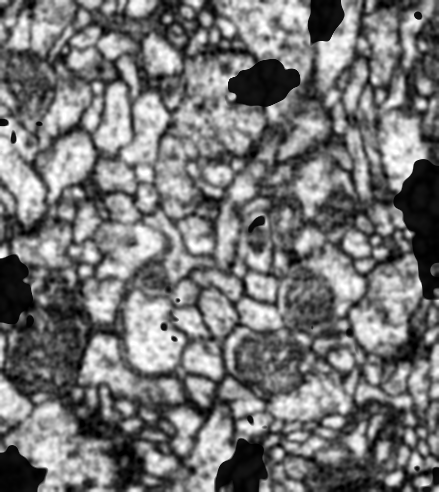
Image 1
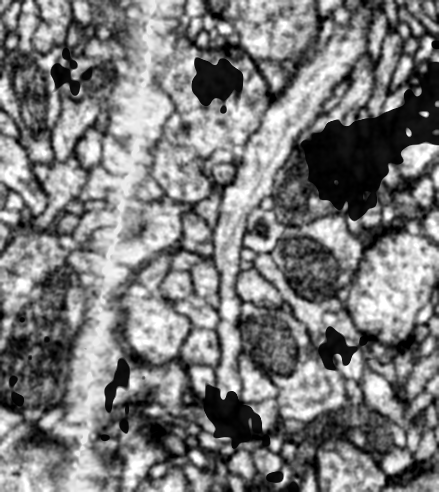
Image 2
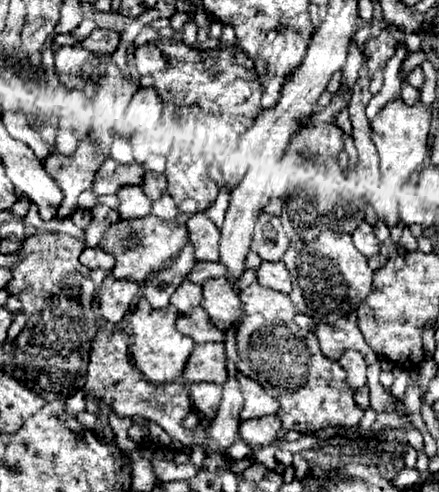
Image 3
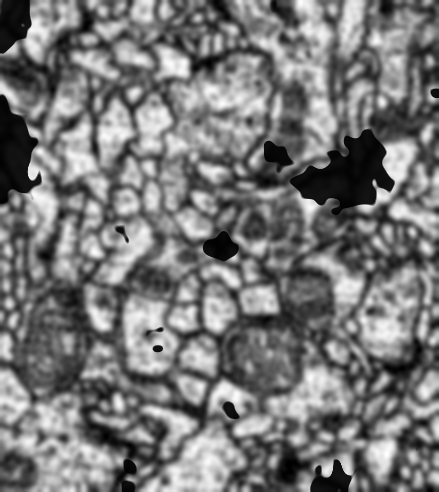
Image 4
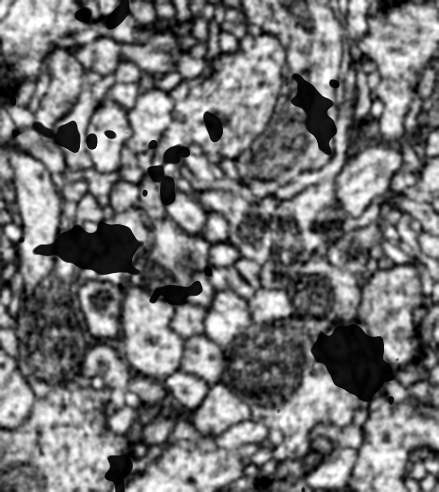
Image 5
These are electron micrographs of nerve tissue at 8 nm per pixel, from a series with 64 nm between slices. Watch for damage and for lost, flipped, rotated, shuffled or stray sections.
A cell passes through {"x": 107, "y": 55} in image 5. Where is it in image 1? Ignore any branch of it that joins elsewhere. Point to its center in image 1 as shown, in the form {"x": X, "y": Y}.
{"x": 92, "y": 65}

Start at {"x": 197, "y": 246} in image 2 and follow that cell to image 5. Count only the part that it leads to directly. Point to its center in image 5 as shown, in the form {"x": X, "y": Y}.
{"x": 184, "y": 212}

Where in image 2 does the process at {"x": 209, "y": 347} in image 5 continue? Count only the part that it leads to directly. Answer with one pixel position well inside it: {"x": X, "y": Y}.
{"x": 202, "y": 347}

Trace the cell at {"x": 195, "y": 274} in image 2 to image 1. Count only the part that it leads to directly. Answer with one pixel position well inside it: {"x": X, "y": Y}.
{"x": 218, "y": 312}

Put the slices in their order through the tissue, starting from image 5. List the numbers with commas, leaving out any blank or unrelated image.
5, 4, 1, 3, 2

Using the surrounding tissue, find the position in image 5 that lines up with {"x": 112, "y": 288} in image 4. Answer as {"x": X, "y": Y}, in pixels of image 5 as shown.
{"x": 112, "y": 284}

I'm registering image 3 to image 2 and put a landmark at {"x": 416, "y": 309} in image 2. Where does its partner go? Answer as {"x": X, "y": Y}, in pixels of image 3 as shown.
{"x": 423, "y": 327}

